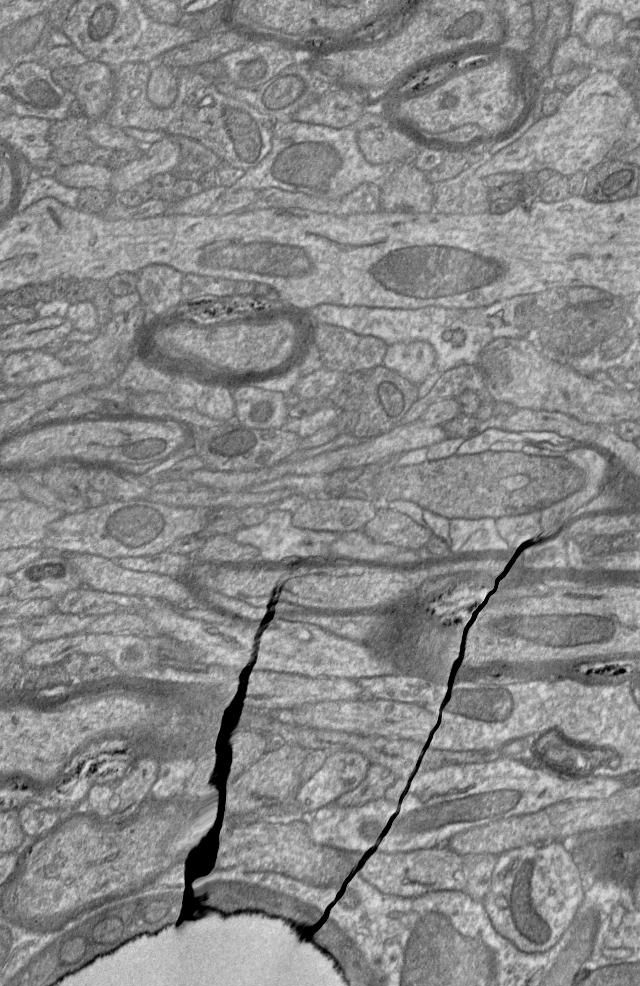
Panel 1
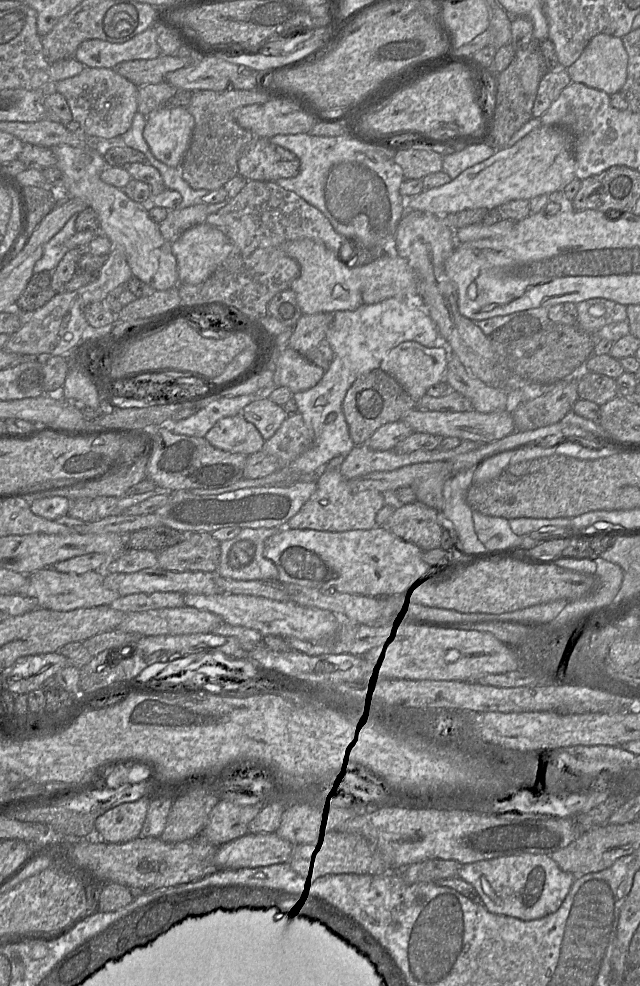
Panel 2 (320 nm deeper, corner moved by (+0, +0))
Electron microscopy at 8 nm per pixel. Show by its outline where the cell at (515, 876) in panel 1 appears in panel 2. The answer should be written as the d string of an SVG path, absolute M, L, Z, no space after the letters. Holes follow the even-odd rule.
M518 854L462 864L458 877L470 883L492 913L535 920L555 912L567 896L575 876L563 871L549 855Z

